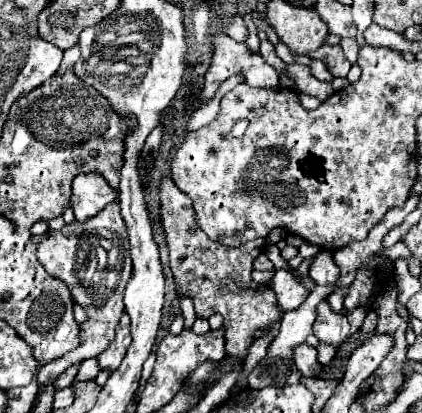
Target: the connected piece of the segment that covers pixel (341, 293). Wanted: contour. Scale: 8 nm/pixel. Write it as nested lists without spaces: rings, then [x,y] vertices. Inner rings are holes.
[[[337,288],[327,300],[329,300],[329,306],[335,310],[335,312],[341,312],[343,310],[343,300],[347,296],[347,290],[349,288]]]

